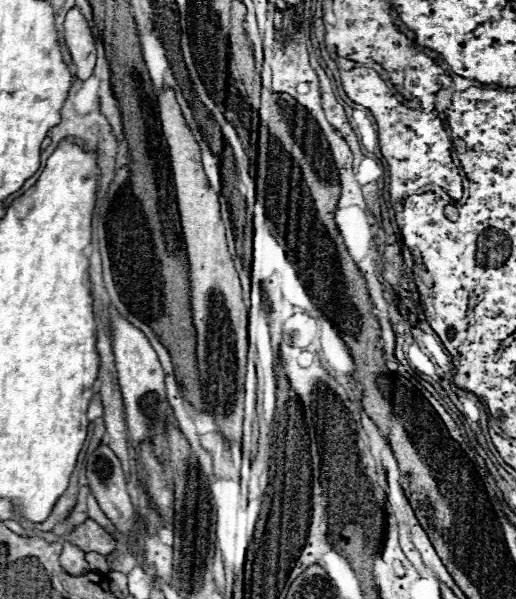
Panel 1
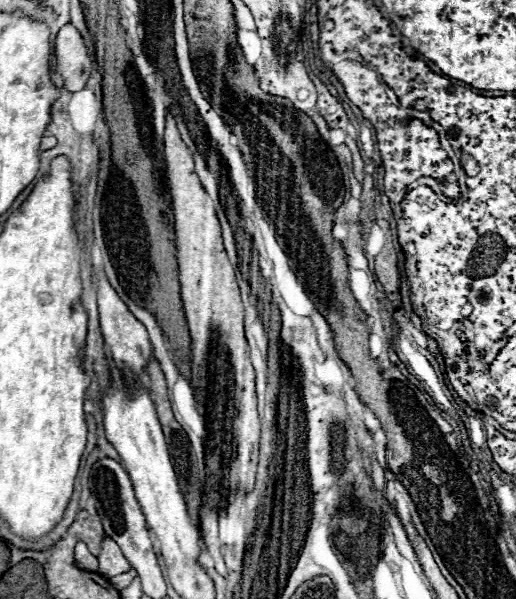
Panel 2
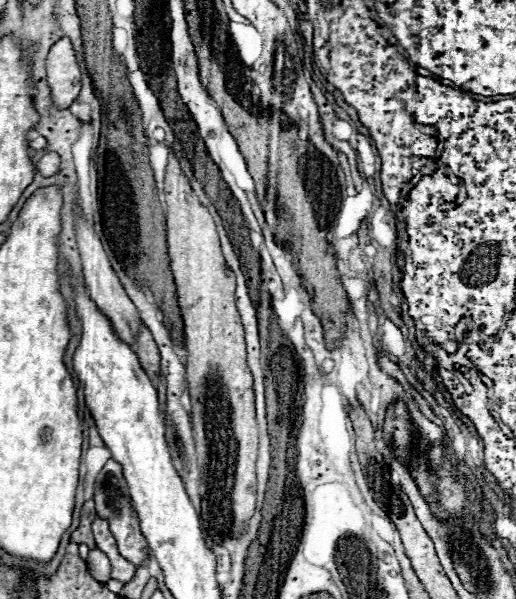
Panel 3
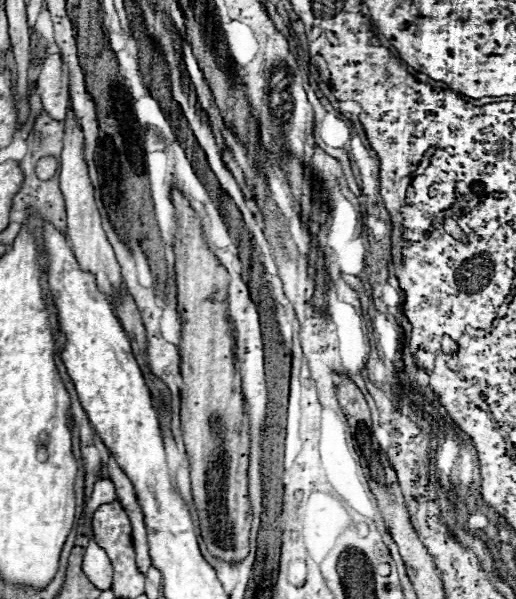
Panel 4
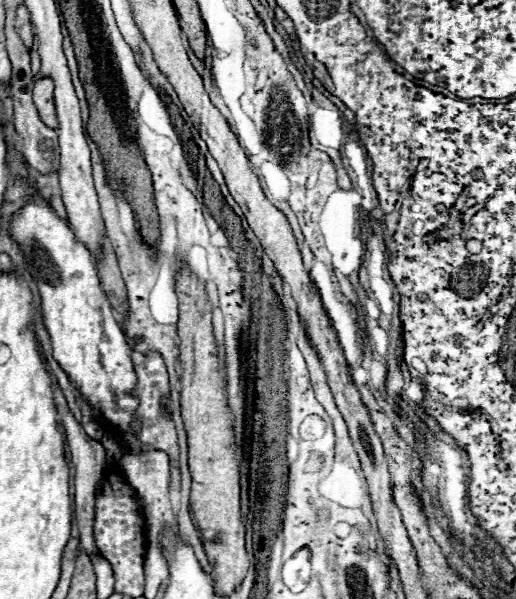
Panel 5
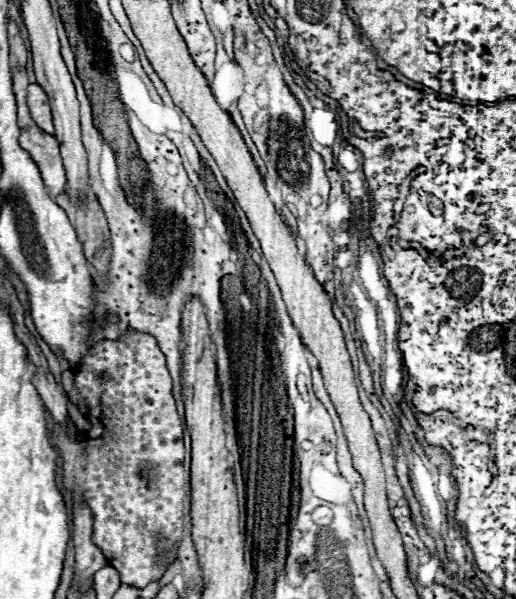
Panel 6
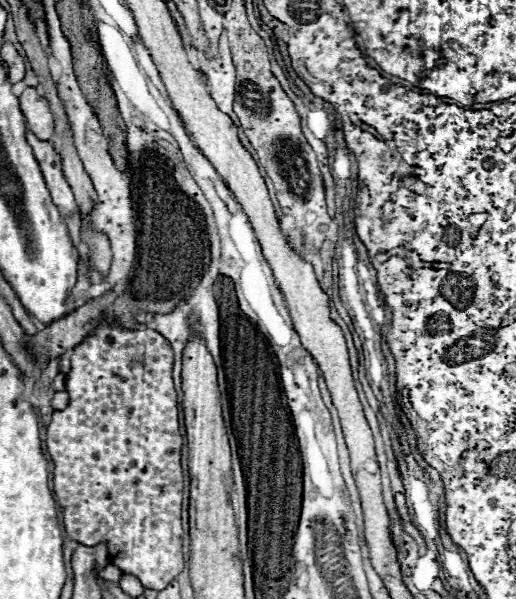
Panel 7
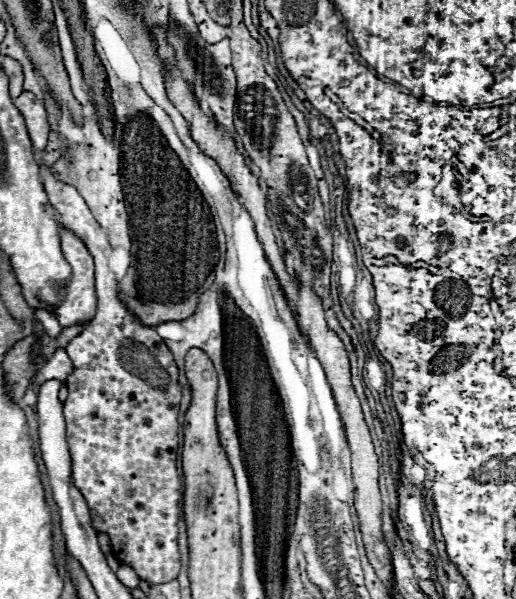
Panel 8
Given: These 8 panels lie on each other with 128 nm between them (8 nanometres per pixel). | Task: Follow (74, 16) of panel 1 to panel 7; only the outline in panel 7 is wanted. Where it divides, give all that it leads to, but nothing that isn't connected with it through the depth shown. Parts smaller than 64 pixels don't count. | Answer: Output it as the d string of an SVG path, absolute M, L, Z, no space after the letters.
M26 88L18 98L28 122L28 130L36 134L38 140L50 140L54 132L54 116L50 114L46 98L40 96L36 88Z

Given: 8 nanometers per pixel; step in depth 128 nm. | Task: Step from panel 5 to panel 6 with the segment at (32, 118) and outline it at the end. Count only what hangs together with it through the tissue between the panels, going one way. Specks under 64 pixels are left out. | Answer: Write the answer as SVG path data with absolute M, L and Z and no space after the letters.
M12 68L12 74L14 74L14 94L18 102L18 126L22 130L20 146L30 152L32 160L38 164L42 172L44 184L52 190L54 196L58 196L66 188L66 172L64 172L60 150L58 150L58 142L54 136L42 132L28 112L26 88L30 82L28 82L26 70Z

